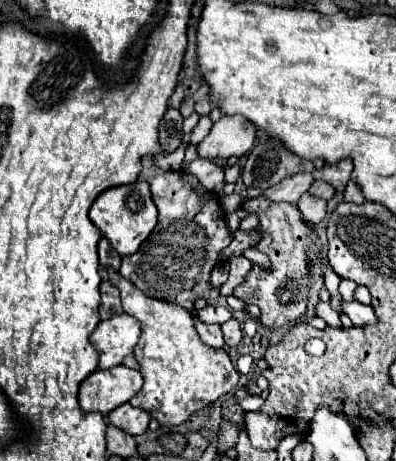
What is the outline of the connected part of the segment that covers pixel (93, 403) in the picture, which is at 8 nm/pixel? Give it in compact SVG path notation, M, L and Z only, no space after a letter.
M123 364L109 370L95 370L79 386L79 406L85 412L107 412L129 402L143 386L139 370L131 370Z

